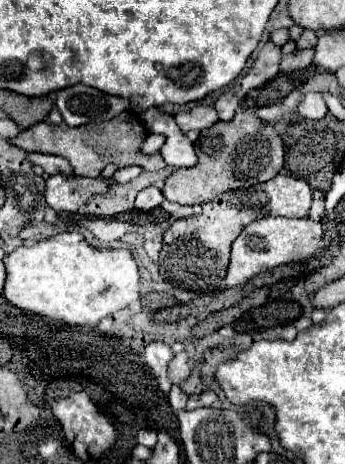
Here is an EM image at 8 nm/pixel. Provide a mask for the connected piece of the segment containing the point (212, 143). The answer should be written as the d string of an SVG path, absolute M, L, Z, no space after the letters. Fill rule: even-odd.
M237 113L235 119L229 123L219 121L213 127L203 129L199 139L195 141L195 149L199 155L199 163L191 169L173 171L173 175L169 175L165 181L163 195L171 203L181 205L207 203L225 191L273 179L285 163L281 137L269 123L261 121L253 113ZM219 139L223 143L221 151L219 151ZM249 151L251 151L251 167L249 167Z

